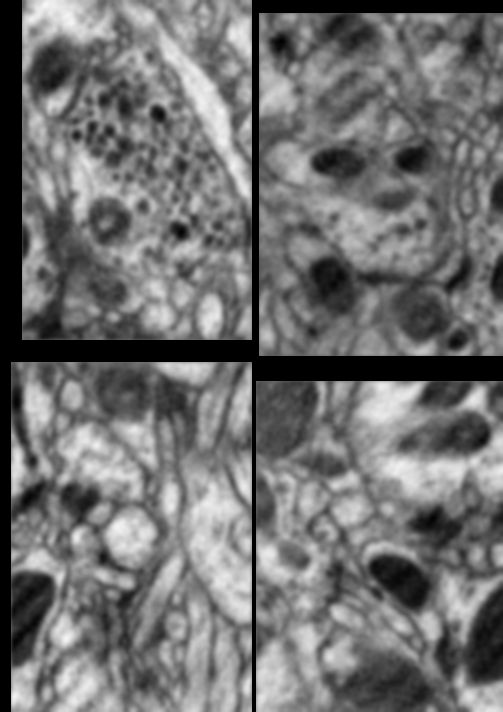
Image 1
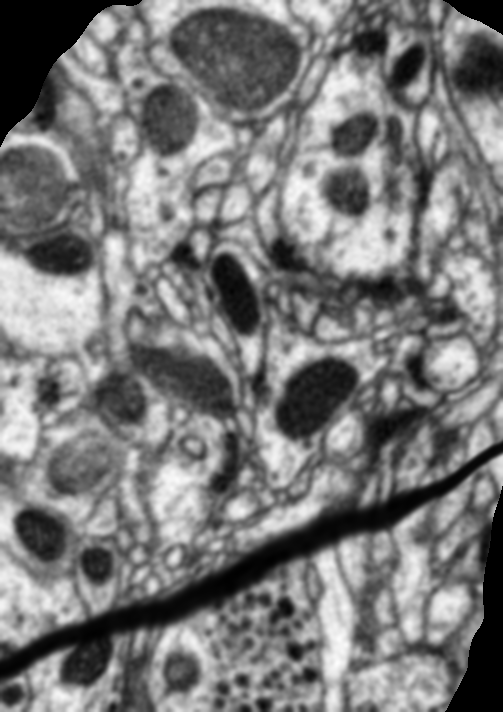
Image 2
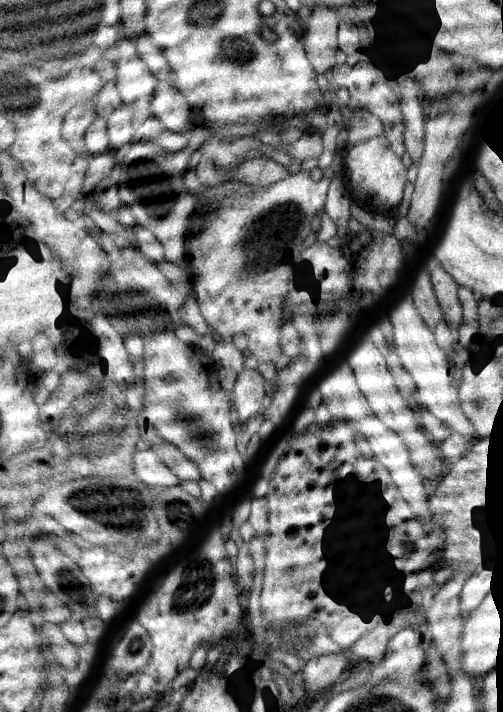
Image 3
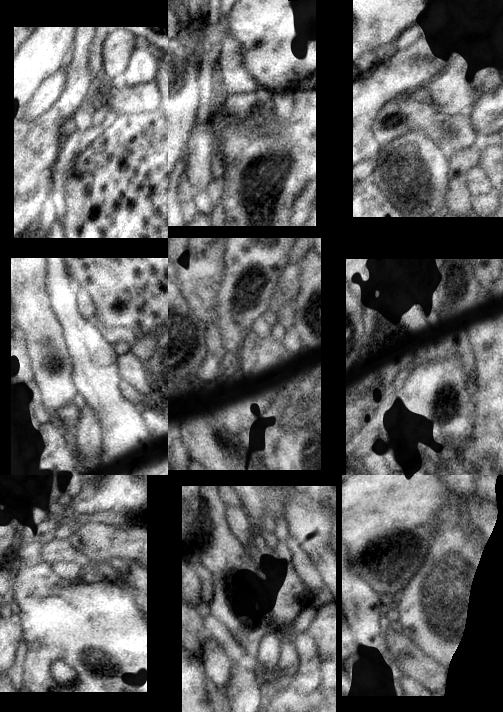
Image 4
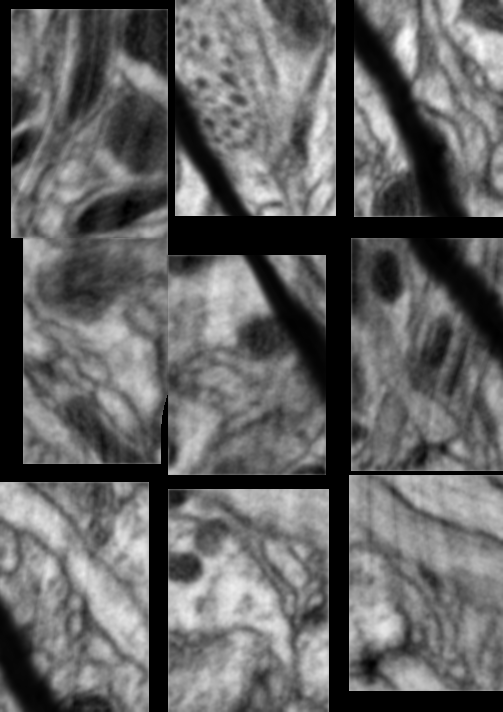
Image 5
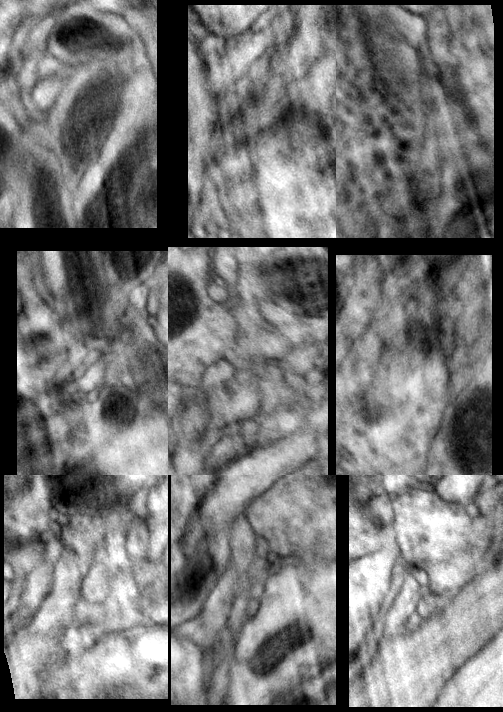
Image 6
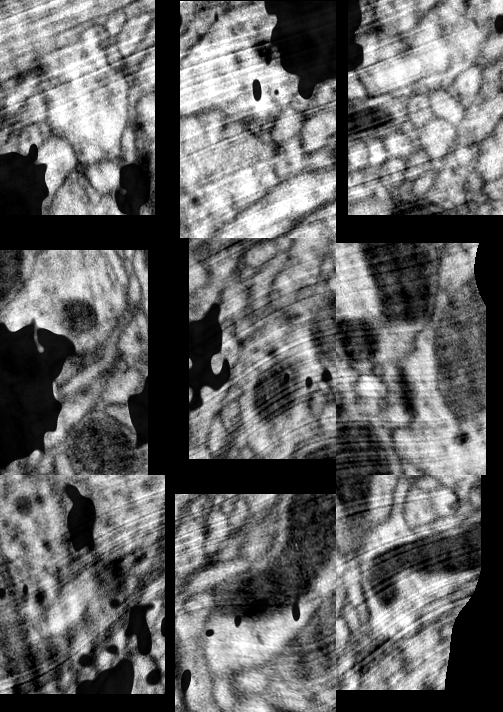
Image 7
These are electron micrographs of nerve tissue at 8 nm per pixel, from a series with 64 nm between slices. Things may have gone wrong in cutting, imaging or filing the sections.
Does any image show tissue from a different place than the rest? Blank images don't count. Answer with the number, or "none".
none

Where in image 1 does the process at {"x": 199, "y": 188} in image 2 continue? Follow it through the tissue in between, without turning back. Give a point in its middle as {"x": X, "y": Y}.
{"x": 313, "y": 499}

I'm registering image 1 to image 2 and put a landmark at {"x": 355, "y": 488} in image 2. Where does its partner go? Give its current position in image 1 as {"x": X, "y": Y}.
{"x": 101, "y": 679}

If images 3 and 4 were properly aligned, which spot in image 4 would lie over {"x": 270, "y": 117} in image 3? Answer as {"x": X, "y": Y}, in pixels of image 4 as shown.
{"x": 80, "y": 589}

